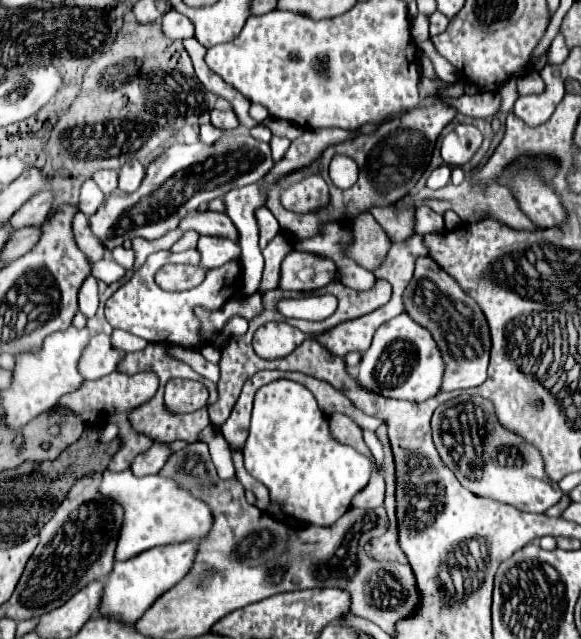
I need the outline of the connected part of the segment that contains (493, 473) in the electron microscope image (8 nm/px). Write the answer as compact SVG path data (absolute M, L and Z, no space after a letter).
M460 394L438 406L432 416L432 436L444 464L456 474L460 484L476 496L492 498L532 514L544 514L558 504L562 490L544 474L540 452L520 436L502 428L488 400Z

